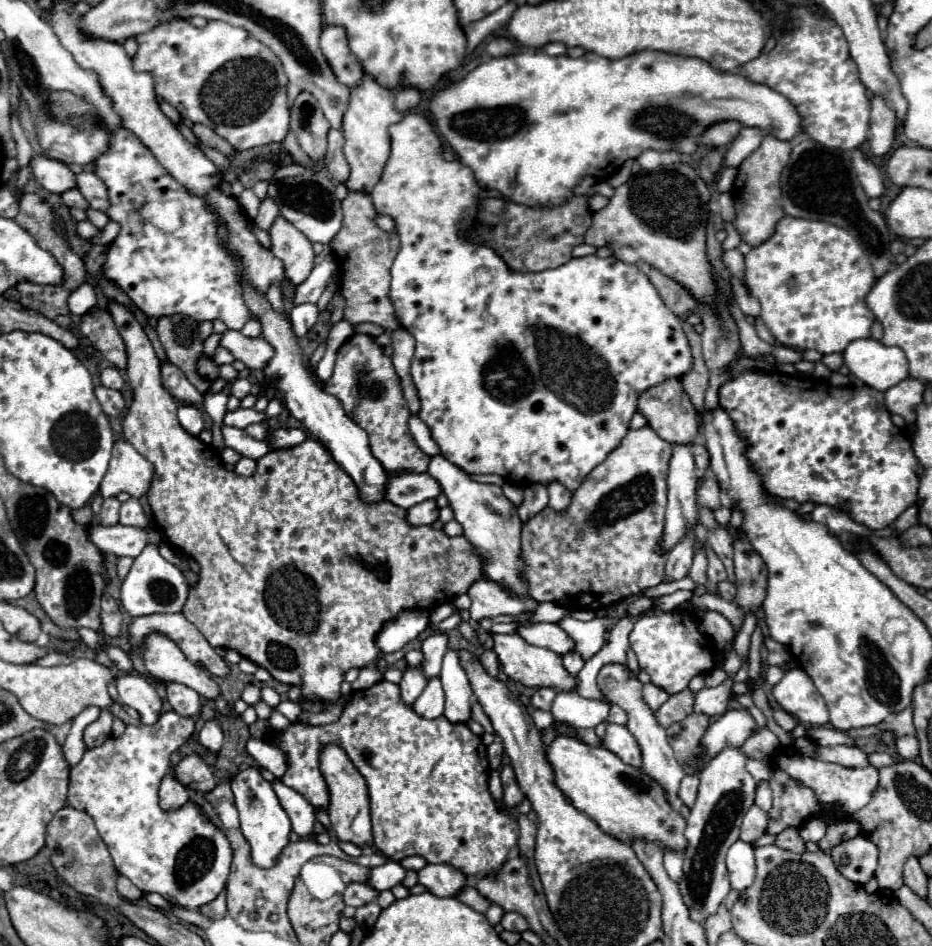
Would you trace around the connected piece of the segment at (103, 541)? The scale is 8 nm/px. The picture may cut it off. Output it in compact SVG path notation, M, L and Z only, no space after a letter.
M93 522L87 532L89 532L89 540L103 554L113 554L117 558L139 556L139 552L145 548L147 542L161 544L161 534L155 528L139 530L139 528L131 528L131 526L123 526L123 524L103 526L103 524Z

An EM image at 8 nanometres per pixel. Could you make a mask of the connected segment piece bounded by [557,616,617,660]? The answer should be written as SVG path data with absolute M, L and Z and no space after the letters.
M571 616L557 622L557 626L575 640L575 652L583 660L593 658L601 650L601 646L605 644L605 630L613 628L615 624L617 624L617 620L593 618L591 622L581 622Z

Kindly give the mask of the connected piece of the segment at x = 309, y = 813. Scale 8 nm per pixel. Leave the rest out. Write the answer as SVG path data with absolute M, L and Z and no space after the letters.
M273 780L271 786L273 786L281 806L285 808L285 812L291 818L293 832L297 832L301 838L307 838L313 832L313 824L315 824L315 808L311 806L311 802L305 800L293 788L285 786L281 780Z

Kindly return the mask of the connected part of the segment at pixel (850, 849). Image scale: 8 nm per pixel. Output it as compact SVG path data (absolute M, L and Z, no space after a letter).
M865 834L843 840L829 852L837 870L855 884L865 884L873 876L877 868L877 854L879 848Z

